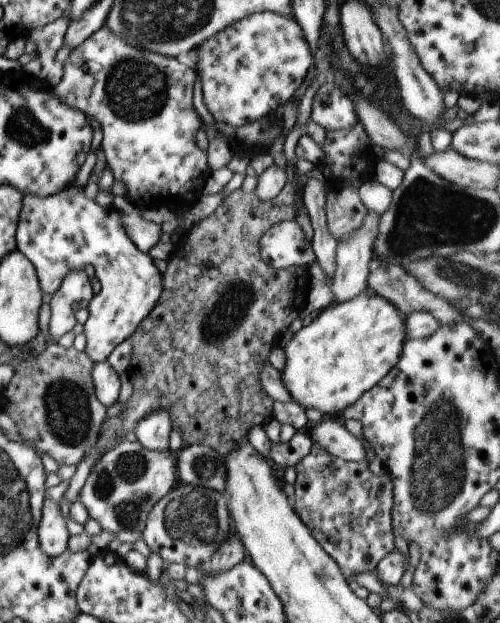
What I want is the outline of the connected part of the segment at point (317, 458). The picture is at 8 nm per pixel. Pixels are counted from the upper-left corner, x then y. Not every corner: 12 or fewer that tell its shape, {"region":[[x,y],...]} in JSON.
{"region":[[312,442],[292,506],[352,577],[393,549],[388,475]]}

